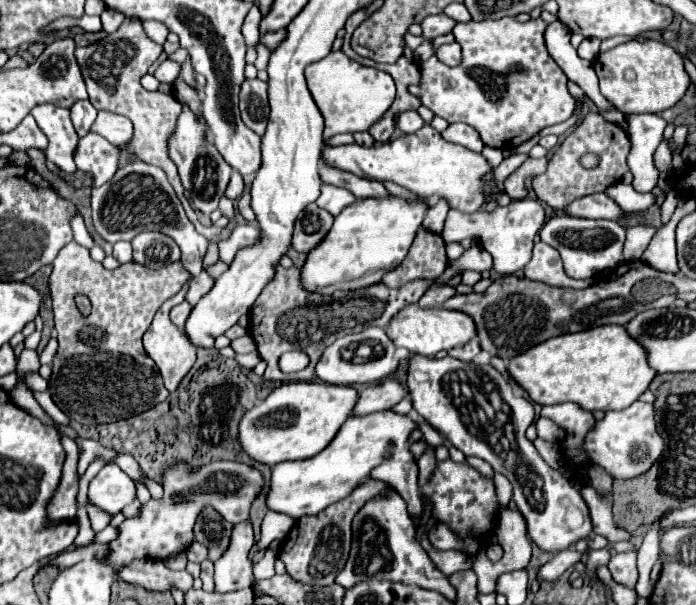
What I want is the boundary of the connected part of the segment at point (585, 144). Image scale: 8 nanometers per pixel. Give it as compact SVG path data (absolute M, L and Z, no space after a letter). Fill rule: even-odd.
M588 114L582 120L582 124L560 144L560 148L556 150L556 154L547 165L546 172L533 179L532 188L538 200L542 200L554 210L564 210L568 204L572 204L572 200L578 200L594 192L604 192L606 188L616 184L628 172L626 164L628 152L630 152L630 140L620 126L606 122L600 114ZM586 152L594 152L600 156L598 168L586 170L580 166L580 156Z

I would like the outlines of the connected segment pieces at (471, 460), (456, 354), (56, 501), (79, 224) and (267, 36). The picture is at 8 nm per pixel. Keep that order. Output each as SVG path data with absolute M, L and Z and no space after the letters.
M466 457L467 463L477 469L484 477L493 478L494 470L487 462L476 458L476 457Z
M472 338L472 340L466 342L462 348L452 348L448 354L450 354L452 358L458 358L458 360L472 360L478 352L480 352L478 338Z
M62 436L62 446L66 450L66 462L62 470L62 482L48 506L48 516L52 520L60 518L72 518L78 512L76 496L78 496L78 446L68 436Z
M78 214L72 222L74 222L74 224L72 224L72 230L74 230L74 240L76 240L80 246L84 246L84 248L92 248L92 246L94 246L94 240L92 240L92 236L88 234L88 230L86 230L86 226L84 226L82 216Z
M282 28L280 32L264 32L264 36L260 36L259 43L265 45L273 52L284 39L284 34L286 34L286 28Z

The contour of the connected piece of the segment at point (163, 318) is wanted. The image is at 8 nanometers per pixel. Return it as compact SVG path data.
M185 284L176 296L172 296L170 300L166 300L166 302L162 304L162 308L156 312L152 326L150 326L148 332L144 334L144 348L146 348L148 356L150 356L150 358L156 362L156 366L160 368L160 374L162 374L162 378L164 378L164 384L166 384L166 388L168 388L170 392L174 392L174 390L180 386L180 380L188 374L188 370L190 370L192 364L196 362L196 348L192 348L192 344L188 342L186 332L182 332L178 326L174 326L170 318L168 318L168 312L170 312L176 304L184 302L187 291L188 284Z

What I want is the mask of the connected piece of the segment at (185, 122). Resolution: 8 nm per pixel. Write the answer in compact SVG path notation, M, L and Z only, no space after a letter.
M182 104L182 114L178 116L176 130L168 138L168 154L170 154L170 160L178 168L182 186L188 194L186 198L192 204L192 208L204 214L212 214L218 208L218 200L224 196L232 168L226 164L220 152L216 152L216 146L206 138L204 118L196 116L196 112L192 112L186 104Z

